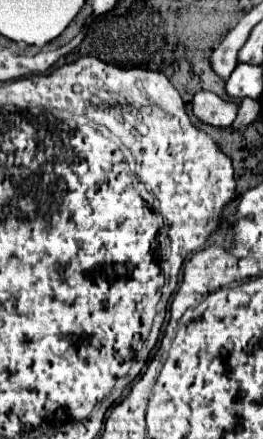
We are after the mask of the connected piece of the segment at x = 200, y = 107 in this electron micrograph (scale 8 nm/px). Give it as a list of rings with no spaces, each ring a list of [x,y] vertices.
[[[198,91],[194,95],[192,105],[194,105],[194,115],[200,121],[220,125],[220,127],[232,125],[234,119],[236,119],[236,111],[238,111],[236,101],[222,99],[212,91]]]

